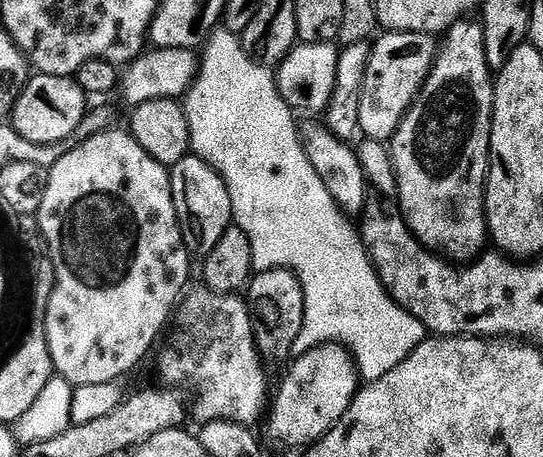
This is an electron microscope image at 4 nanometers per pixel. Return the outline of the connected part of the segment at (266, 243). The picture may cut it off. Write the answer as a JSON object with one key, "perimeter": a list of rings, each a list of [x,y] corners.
{"perimeter":[[[212,31],[202,52],[195,82],[182,101],[191,131],[191,152],[217,170],[227,183],[234,223],[245,230],[253,250],[253,269],[263,272],[283,268],[294,272],[300,280],[304,290],[304,325],[297,335],[294,351],[302,354],[318,344],[344,344],[355,357],[355,367],[364,381],[389,374],[393,366],[423,343],[423,324],[383,288],[362,235],[356,225],[354,228],[347,221],[350,219],[337,206],[329,190],[325,190],[325,182],[321,182],[317,170],[313,170],[313,162],[306,157],[297,122],[291,118],[293,112],[283,99],[276,73],[250,60],[234,32]]]}

